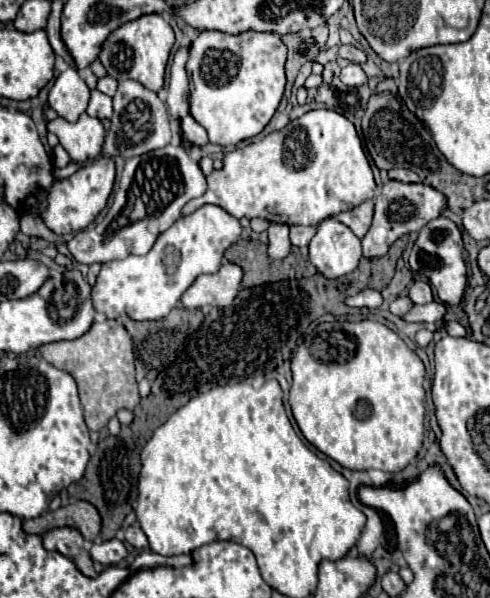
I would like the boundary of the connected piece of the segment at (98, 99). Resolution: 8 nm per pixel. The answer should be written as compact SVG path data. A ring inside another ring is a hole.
M94 89L90 95L90 103L88 103L86 113L96 119L110 119L112 117L112 99L108 95L100 93L98 89Z

